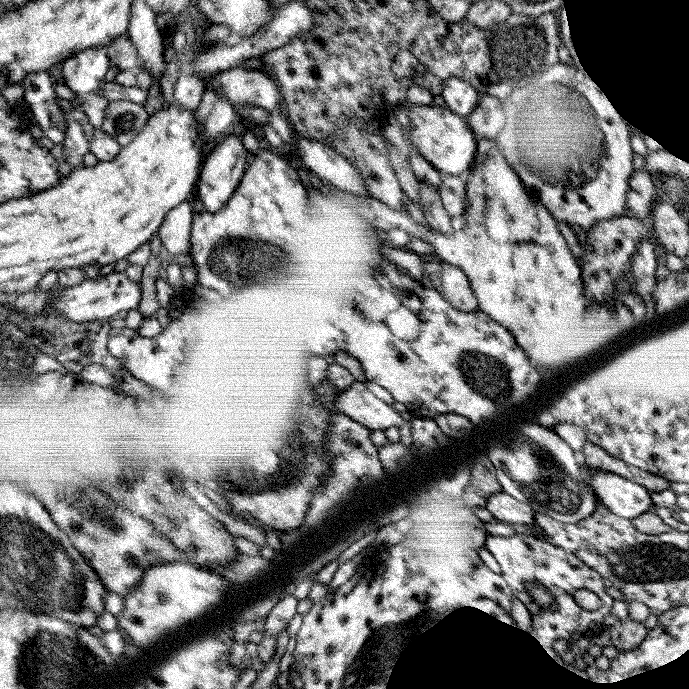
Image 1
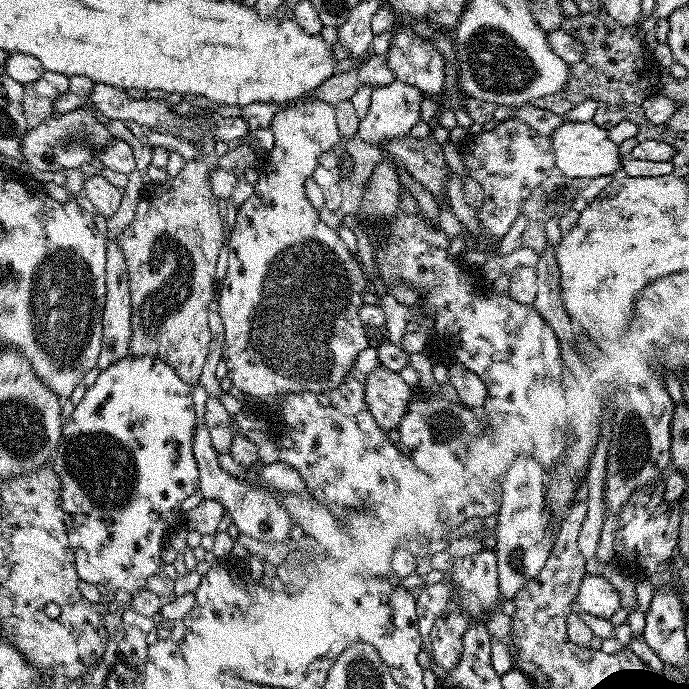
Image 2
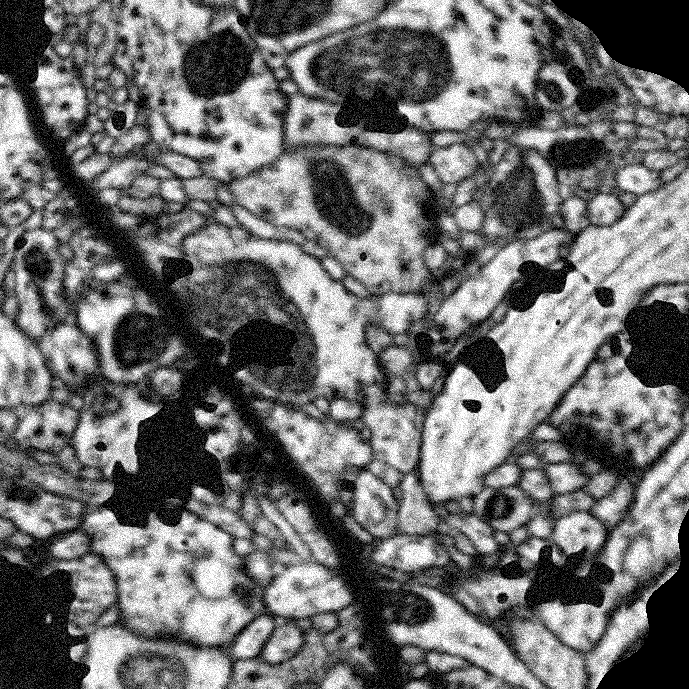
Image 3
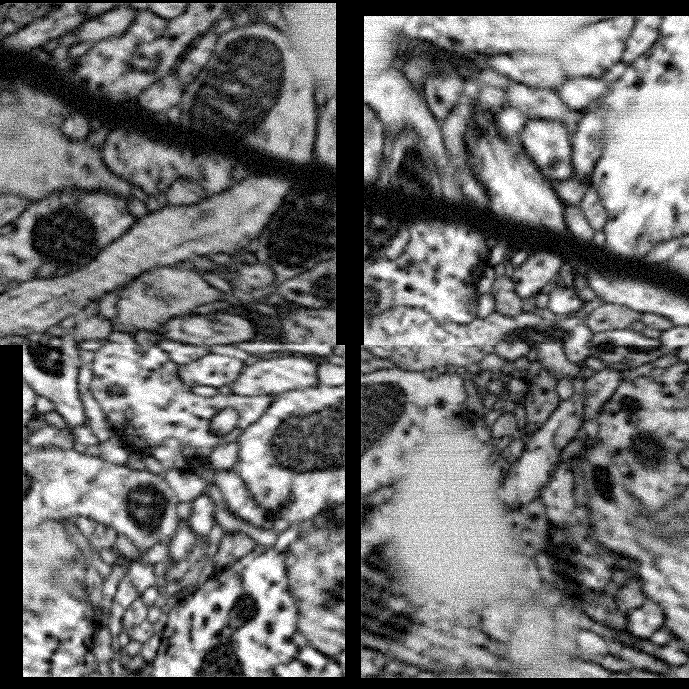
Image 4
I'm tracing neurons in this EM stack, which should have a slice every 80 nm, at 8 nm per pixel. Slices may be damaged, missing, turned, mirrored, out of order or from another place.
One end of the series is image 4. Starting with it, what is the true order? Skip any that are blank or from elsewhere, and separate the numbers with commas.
4, 2, 3, 1

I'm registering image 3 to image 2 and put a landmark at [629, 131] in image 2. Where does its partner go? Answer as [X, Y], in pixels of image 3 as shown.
[322, 628]

